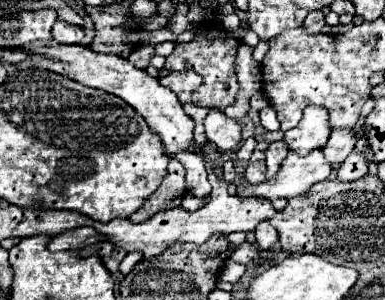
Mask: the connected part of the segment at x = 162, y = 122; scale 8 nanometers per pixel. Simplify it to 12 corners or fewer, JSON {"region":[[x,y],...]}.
{"region":[[57,41],[25,45],[21,65],[121,97],[171,159],[197,153],[223,179],[217,149],[159,79],[119,55]]}

